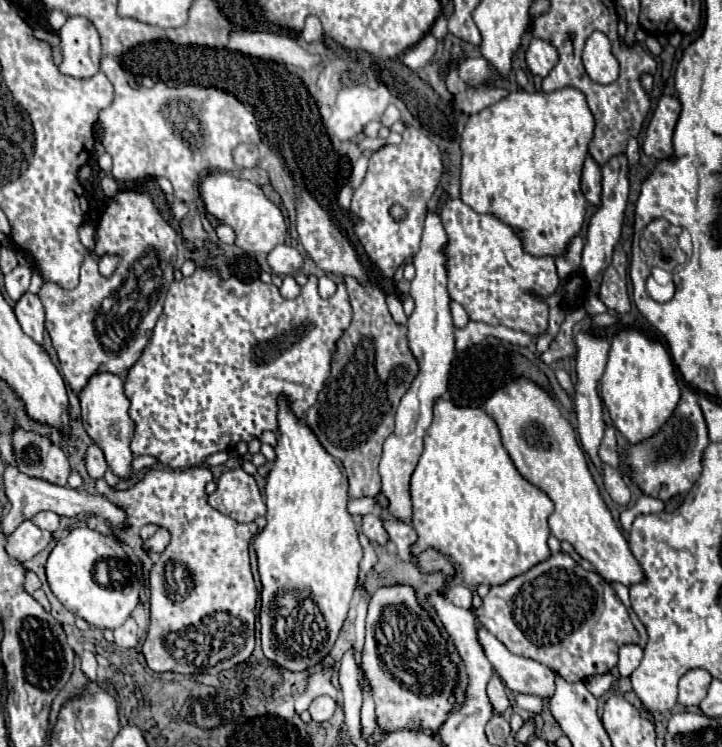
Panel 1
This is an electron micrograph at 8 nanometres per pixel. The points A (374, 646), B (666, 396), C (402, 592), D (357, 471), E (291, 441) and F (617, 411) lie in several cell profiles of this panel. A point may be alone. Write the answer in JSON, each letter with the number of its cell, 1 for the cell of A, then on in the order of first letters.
{"A":1,"B":2,"C":1,"D":3,"E":4,"F":2}

